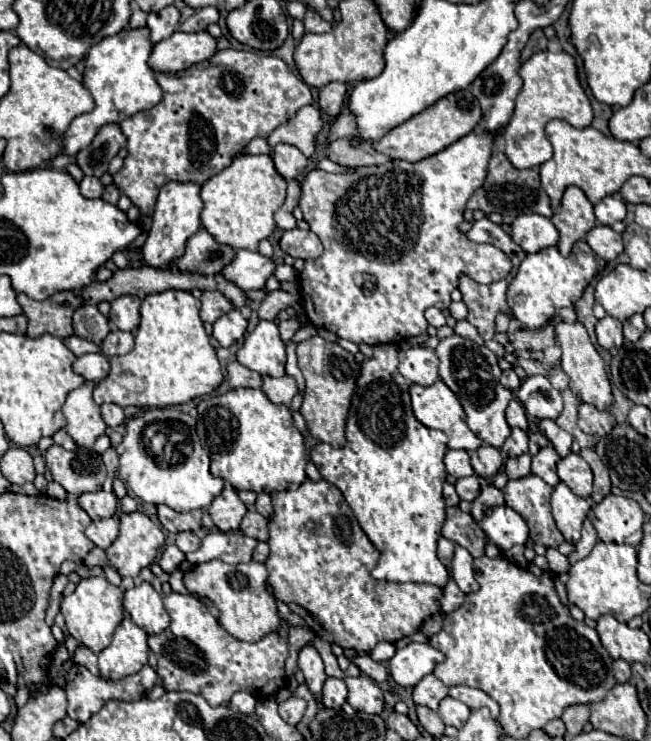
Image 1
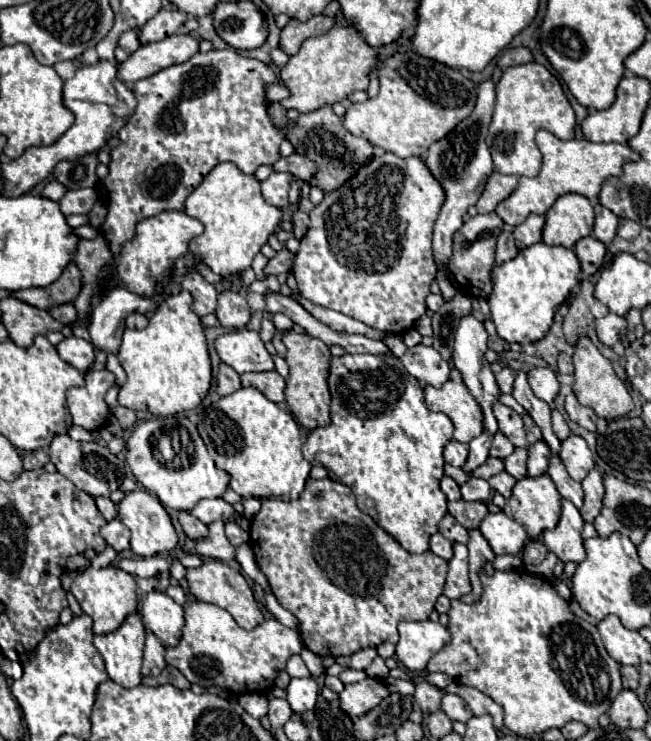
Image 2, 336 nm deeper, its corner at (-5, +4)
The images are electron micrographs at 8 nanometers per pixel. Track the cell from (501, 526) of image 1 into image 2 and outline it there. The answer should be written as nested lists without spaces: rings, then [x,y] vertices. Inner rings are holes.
[[[504,511],[486,515],[480,523],[480,533],[490,543],[494,555],[516,555],[528,541],[524,527]]]

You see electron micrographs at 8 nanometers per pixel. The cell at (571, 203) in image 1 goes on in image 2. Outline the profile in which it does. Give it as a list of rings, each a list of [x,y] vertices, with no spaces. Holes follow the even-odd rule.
[[[568,193],[556,199],[546,213],[542,241],[572,249],[578,239],[588,237],[594,227],[594,209],[582,195]]]

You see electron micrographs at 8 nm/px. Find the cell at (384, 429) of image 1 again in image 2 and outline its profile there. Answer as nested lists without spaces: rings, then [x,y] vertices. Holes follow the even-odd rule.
[[[344,353],[342,357],[332,357],[332,363],[328,367],[328,387],[330,387],[330,425],[326,427],[316,427],[312,429],[312,433],[308,435],[306,443],[302,445],[302,455],[306,461],[310,463],[320,463],[324,465],[340,483],[348,485],[356,497],[356,505],[360,511],[364,511],[366,515],[370,515],[386,533],[390,533],[408,553],[424,553],[428,551],[428,539],[430,535],[434,535],[438,531],[438,523],[440,519],[446,515],[446,495],[440,491],[440,479],[444,477],[444,445],[452,439],[454,433],[454,425],[452,421],[444,415],[444,413],[432,413],[428,411],[428,407],[424,405],[424,391],[422,387],[416,383],[416,379],[412,379],[412,375],[408,375],[408,371],[404,371],[404,365],[398,357],[394,357],[392,353],[388,355],[352,355],[352,353]]]

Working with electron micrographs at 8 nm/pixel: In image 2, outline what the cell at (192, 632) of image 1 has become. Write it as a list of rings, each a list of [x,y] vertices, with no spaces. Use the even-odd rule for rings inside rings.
[[[202,601],[186,603],[184,617],[186,625],[182,629],[182,639],[176,647],[166,649],[166,661],[190,683],[202,687],[216,685],[232,693],[266,693],[272,689],[278,673],[286,667],[288,657],[302,651],[298,631],[284,627],[274,617],[246,631],[238,627],[228,611]]]

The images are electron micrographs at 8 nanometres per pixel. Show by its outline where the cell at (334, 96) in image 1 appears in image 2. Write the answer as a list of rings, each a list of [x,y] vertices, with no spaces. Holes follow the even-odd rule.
[[[272,103],[268,113],[272,119],[272,125],[284,131],[284,137],[292,143],[294,151],[300,155],[306,155],[308,159],[316,163],[316,173],[312,175],[310,185],[322,189],[324,193],[336,191],[336,187],[342,187],[348,179],[352,179],[352,175],[356,175],[356,171],[360,171],[360,167],[364,167],[364,163],[368,163],[368,159],[372,159],[372,155],[378,153],[368,141],[354,137],[352,133],[346,131],[342,127],[342,119],[332,113],[332,107],[322,107],[312,113],[298,115],[292,121],[292,125],[290,125],[290,119],[280,113],[280,105]]]

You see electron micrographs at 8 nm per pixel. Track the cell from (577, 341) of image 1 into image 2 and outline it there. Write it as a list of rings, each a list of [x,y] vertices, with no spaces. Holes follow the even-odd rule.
[[[582,337],[574,351],[574,395],[582,405],[590,407],[598,417],[606,421],[620,419],[634,409],[632,397],[626,385],[614,373],[612,363],[606,357],[602,357],[602,353],[592,345],[588,337]]]

